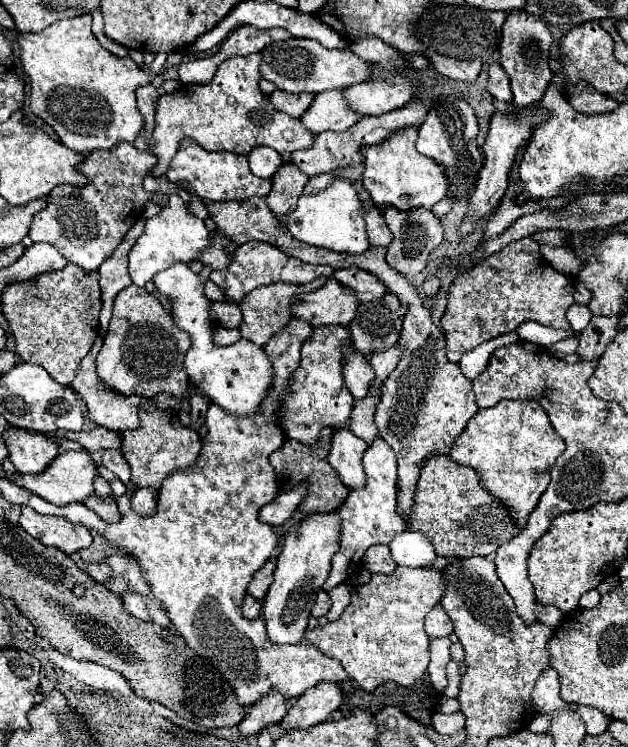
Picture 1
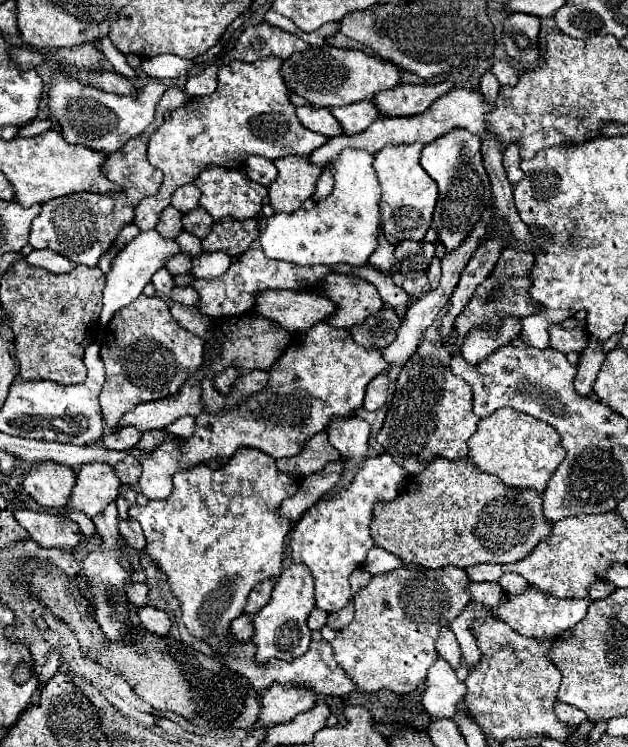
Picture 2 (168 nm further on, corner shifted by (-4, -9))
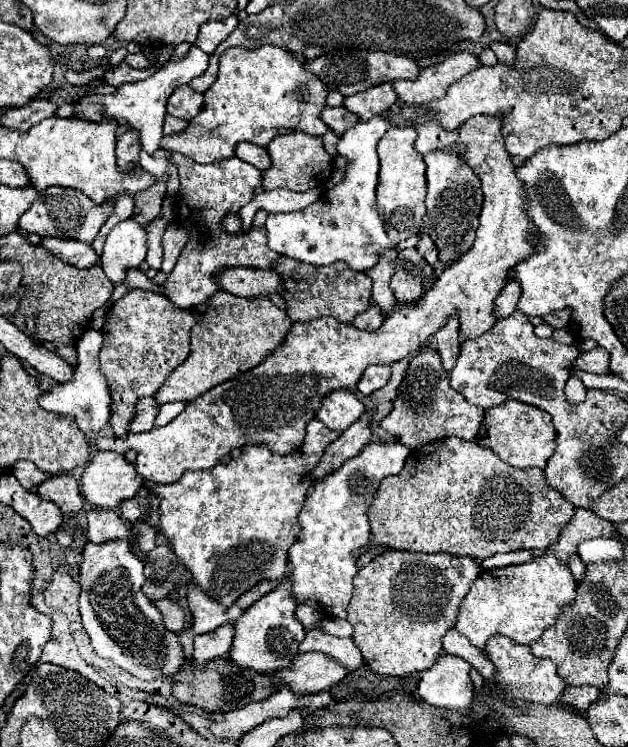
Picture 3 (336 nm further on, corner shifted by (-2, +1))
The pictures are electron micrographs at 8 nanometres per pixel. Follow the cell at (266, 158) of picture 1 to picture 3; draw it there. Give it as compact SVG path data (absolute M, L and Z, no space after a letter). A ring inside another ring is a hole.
M240 142L240 144L236 146L236 156L238 156L240 160L256 166L256 168L262 170L262 172L268 170L268 166L270 166L270 156L268 156L266 148L260 148L260 146L250 144L250 142Z

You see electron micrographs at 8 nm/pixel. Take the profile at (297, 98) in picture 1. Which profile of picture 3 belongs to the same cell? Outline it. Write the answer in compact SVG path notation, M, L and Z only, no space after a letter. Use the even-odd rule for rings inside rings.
M344 106L340 108L326 108L320 118L328 124L328 128L332 128L338 136L344 134L348 128L352 128L354 124L360 122L360 118L356 114L352 114L350 110L346 110Z

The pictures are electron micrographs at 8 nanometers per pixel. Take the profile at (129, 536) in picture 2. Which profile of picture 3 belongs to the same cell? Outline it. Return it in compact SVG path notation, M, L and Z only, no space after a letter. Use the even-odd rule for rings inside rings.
M138 522L138 524L132 526L132 530L134 530L134 534L138 538L138 546L144 554L148 554L156 548L156 530L150 524L140 524Z

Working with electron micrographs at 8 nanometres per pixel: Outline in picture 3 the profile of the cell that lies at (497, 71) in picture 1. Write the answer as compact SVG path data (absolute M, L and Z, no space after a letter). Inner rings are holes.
M492 42L490 48L496 52L498 62L508 64L508 66L514 64L514 58L516 58L516 48L514 48L514 44L508 44L508 42Z

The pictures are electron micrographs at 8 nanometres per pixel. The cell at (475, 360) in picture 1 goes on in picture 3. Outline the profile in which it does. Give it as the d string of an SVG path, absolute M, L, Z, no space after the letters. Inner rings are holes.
M510 280L506 286L504 286L504 290L500 292L500 296L496 298L496 316L498 318L506 318L506 316L510 316L514 310L516 310L516 302L518 302L518 298L520 298L520 284L516 282L516 280Z

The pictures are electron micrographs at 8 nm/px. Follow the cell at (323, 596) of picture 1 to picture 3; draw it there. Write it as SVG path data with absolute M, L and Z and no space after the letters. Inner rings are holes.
M300 604L300 606L296 606L296 618L298 618L298 622L302 622L302 626L308 630L308 628L312 628L316 622L318 622L318 610L314 610L312 606L306 606L306 604Z

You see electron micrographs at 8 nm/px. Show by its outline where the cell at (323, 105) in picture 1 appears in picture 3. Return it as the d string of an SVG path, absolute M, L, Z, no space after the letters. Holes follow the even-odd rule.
M378 84L364 92L344 98L344 106L350 112L358 114L360 120L370 120L372 116L386 112L396 100L398 100L398 94L394 92L392 84Z

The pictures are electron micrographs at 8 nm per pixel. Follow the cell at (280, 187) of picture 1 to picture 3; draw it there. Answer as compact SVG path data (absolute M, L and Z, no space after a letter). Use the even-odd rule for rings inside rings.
M294 130L284 136L272 138L266 150L272 158L272 166L264 172L264 180L262 180L264 190L286 188L286 190L296 190L296 192L306 192L312 188L320 188L332 176L334 158L324 150L322 138L318 136L308 136L300 130Z

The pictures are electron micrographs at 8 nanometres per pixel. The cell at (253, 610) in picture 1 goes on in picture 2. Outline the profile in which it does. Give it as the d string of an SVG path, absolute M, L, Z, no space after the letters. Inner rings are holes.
M242 614L238 616L232 624L230 624L230 632L238 638L238 640L250 640L250 636L254 634L254 624L252 624L252 616L250 614Z

